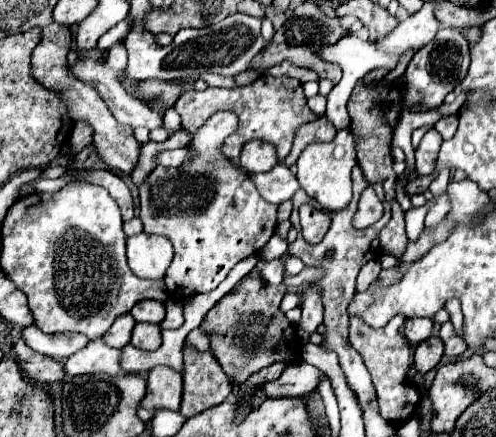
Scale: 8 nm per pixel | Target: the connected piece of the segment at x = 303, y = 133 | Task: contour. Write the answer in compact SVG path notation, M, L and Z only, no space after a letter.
M310 121L304 123L302 127L298 127L298 135L294 137L292 143L292 151L288 153L288 157L284 159L284 163L288 167L292 167L298 159L298 155L304 151L304 147L312 141L332 141L336 137L336 129L332 127L330 121Z

